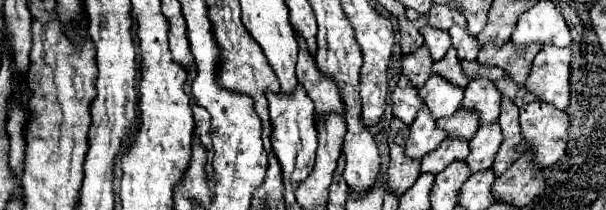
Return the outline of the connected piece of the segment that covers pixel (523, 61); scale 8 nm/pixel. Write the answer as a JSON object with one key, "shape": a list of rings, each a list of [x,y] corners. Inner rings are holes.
{"shape":[[[506,43],[502,47],[486,45],[480,49],[476,61],[484,67],[502,67],[506,75],[510,75],[518,85],[524,85],[530,73],[532,59],[540,49],[542,49],[540,45],[524,45],[524,47],[516,47],[512,43]]]}

